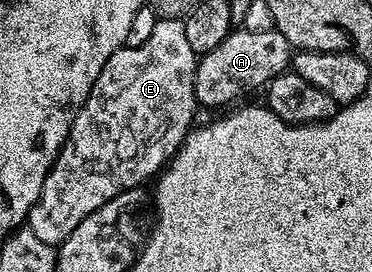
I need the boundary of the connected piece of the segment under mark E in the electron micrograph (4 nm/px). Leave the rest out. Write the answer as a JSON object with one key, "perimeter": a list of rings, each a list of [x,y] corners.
{"perimeter":[[[158,17],[155,28],[145,43],[139,44],[139,48],[131,48],[124,45],[121,49],[116,50],[111,56],[111,60],[107,60],[107,64],[103,64],[103,72],[99,72],[99,80],[95,80],[95,84],[91,88],[85,105],[77,110],[73,127],[69,133],[69,139],[65,141],[65,146],[59,152],[55,164],[47,172],[47,180],[43,180],[43,192],[39,192],[39,200],[34,204],[29,213],[27,228],[31,232],[35,232],[35,236],[39,236],[39,240],[43,240],[54,248],[60,246],[63,240],[67,240],[67,236],[71,236],[71,232],[75,232],[75,228],[79,228],[79,224],[83,224],[83,220],[87,220],[87,216],[91,216],[91,212],[103,208],[112,198],[117,198],[120,194],[133,192],[136,186],[143,185],[149,177],[150,181],[154,176],[161,173],[169,159],[177,153],[177,150],[183,144],[183,140],[188,136],[189,131],[194,129],[195,126],[193,113],[199,110],[199,103],[195,92],[198,59],[199,55],[193,51],[190,42],[187,41],[187,28],[184,21],[179,18]]]}

